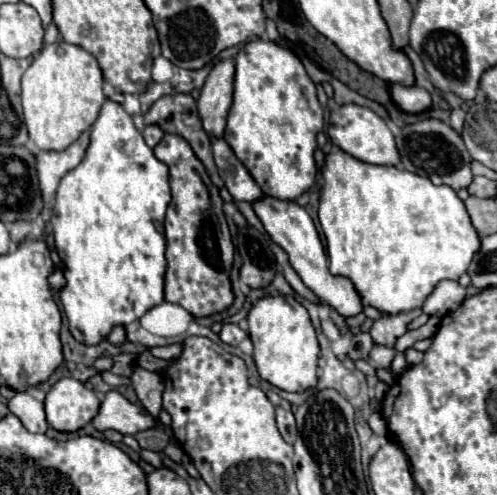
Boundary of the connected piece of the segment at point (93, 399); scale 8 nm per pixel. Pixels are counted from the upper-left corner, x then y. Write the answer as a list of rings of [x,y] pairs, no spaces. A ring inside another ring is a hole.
[[[75,378],[57,380],[45,398],[49,426],[59,432],[75,432],[89,424],[99,410],[97,394]]]

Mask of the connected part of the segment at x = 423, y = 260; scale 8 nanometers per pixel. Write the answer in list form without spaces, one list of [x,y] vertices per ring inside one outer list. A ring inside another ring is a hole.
[[[333,150],[325,158],[319,222],[327,240],[331,274],[349,278],[361,302],[383,314],[399,314],[421,308],[441,280],[459,280],[481,248],[481,238],[469,218],[469,212],[451,186],[435,186],[427,180],[427,176],[395,166],[367,164],[355,160],[343,150]]]

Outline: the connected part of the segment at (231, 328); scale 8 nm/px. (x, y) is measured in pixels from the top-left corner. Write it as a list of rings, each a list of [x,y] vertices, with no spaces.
[[[231,322],[223,324],[223,328],[221,328],[221,332],[219,332],[219,338],[221,338],[225,344],[231,344],[231,346],[237,346],[245,336],[247,336],[247,332],[241,330],[239,324],[231,324]]]

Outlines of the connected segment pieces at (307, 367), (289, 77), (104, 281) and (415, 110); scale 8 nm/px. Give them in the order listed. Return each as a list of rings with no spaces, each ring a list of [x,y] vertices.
[[[263,296],[259,298],[247,316],[249,338],[255,346],[253,358],[259,376],[269,384],[285,392],[303,392],[317,384],[317,358],[319,342],[317,332],[303,304],[295,296]]]
[[[247,42],[235,58],[235,92],[225,142],[265,194],[297,200],[313,186],[317,172],[313,154],[321,128],[323,108],[301,60],[277,42]]]
[[[107,100],[91,128],[91,142],[85,158],[59,182],[51,218],[57,254],[65,264],[67,280],[59,298],[69,320],[69,332],[77,342],[99,344],[107,338],[113,326],[135,322],[147,312],[147,308],[163,302],[163,280],[167,270],[165,212],[169,202],[167,166],[155,158],[123,106]]]
[[[391,84],[391,98],[403,112],[409,114],[419,114],[431,106],[431,94],[419,86]]]

